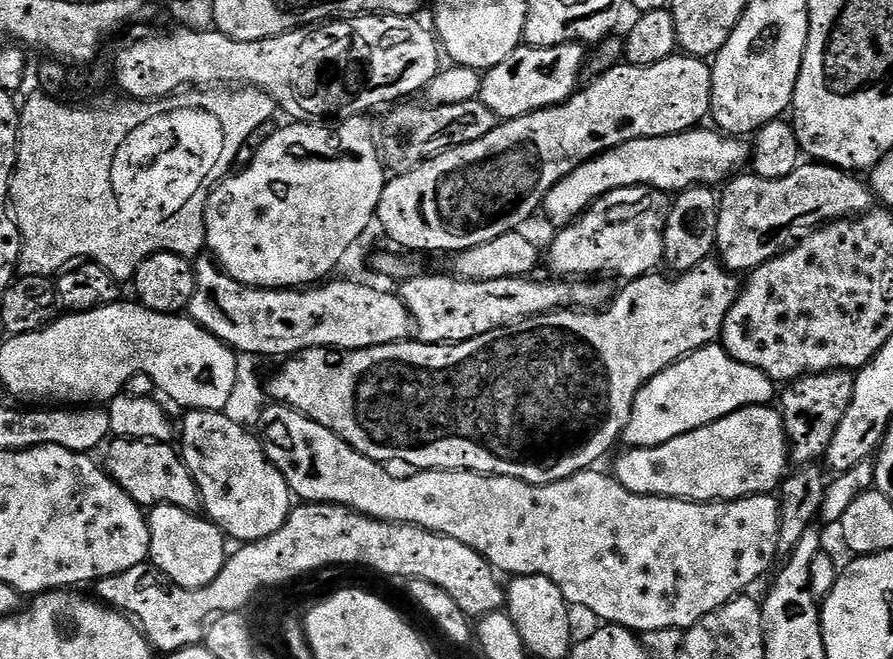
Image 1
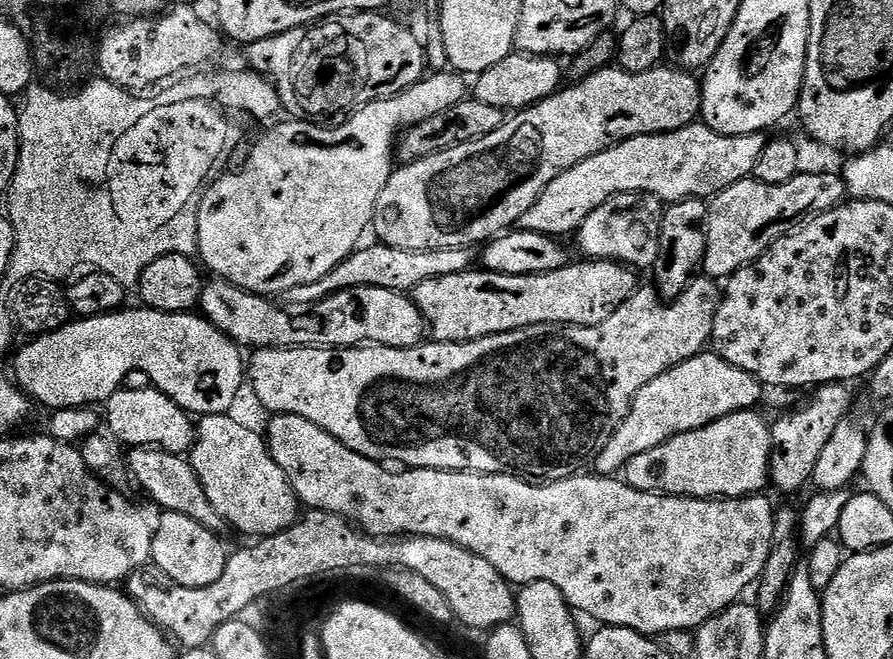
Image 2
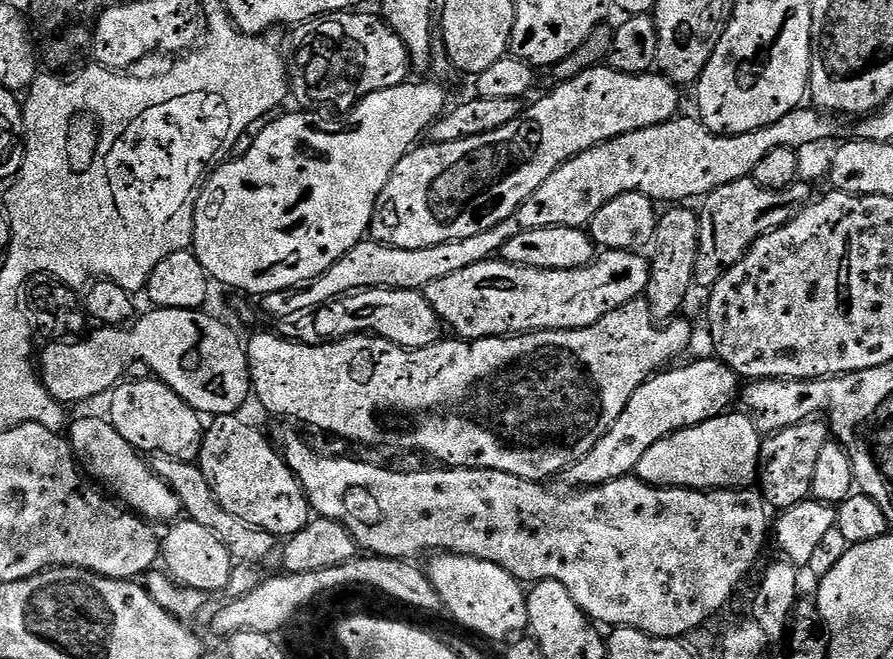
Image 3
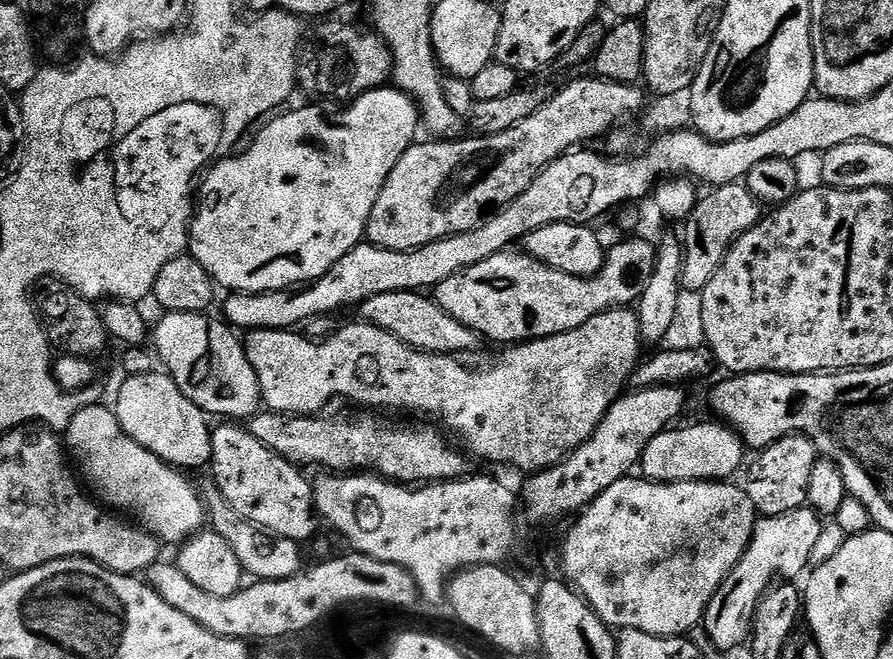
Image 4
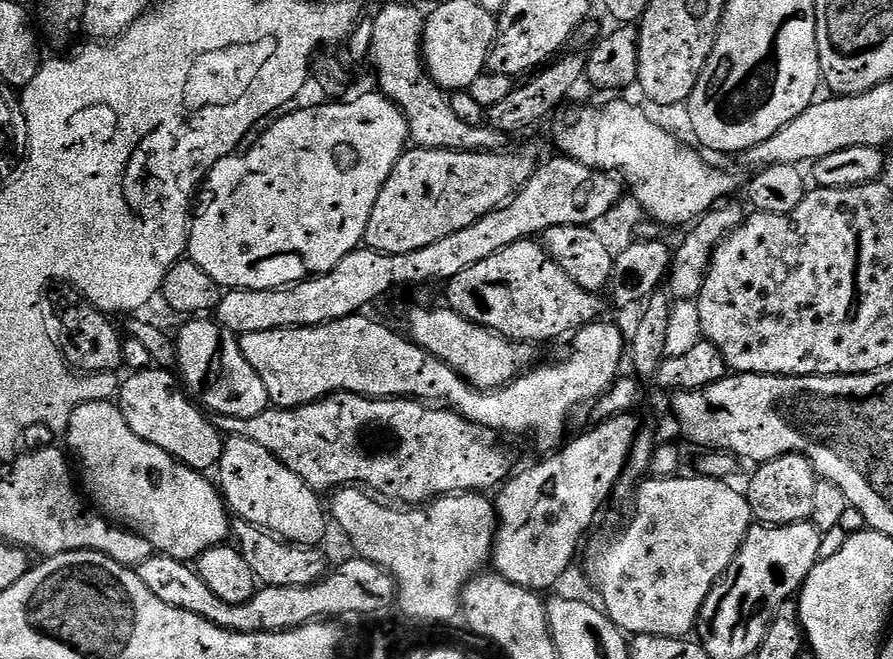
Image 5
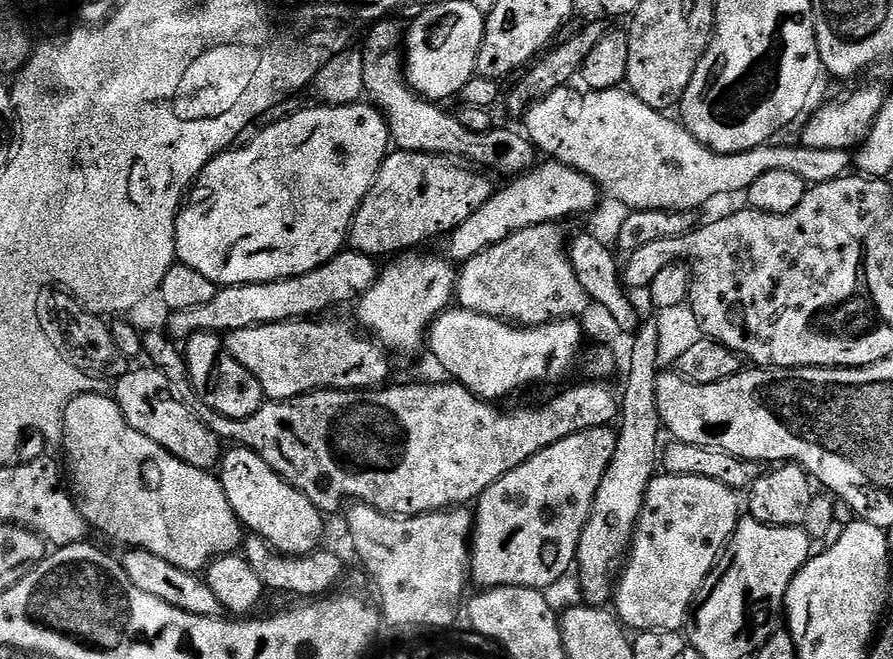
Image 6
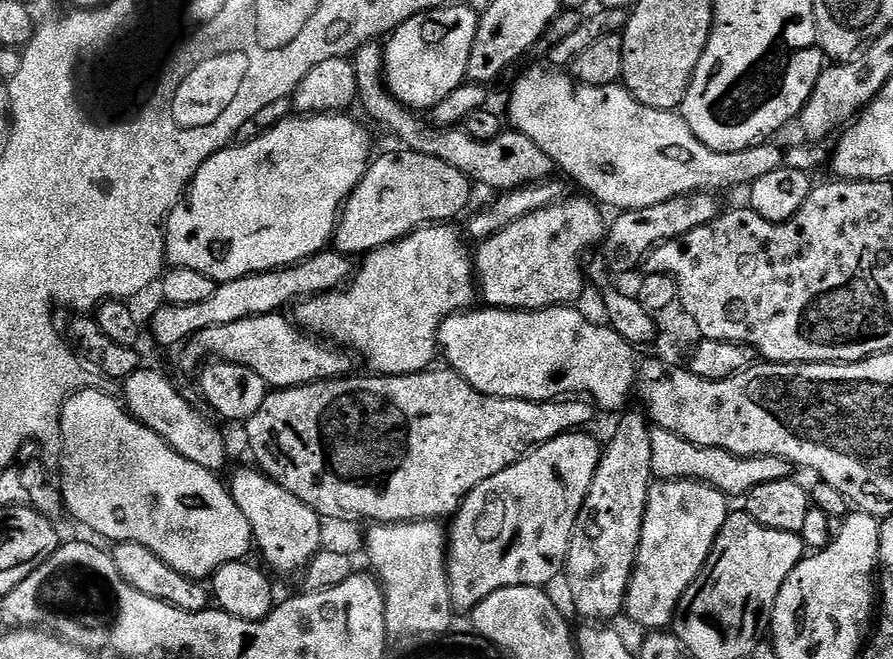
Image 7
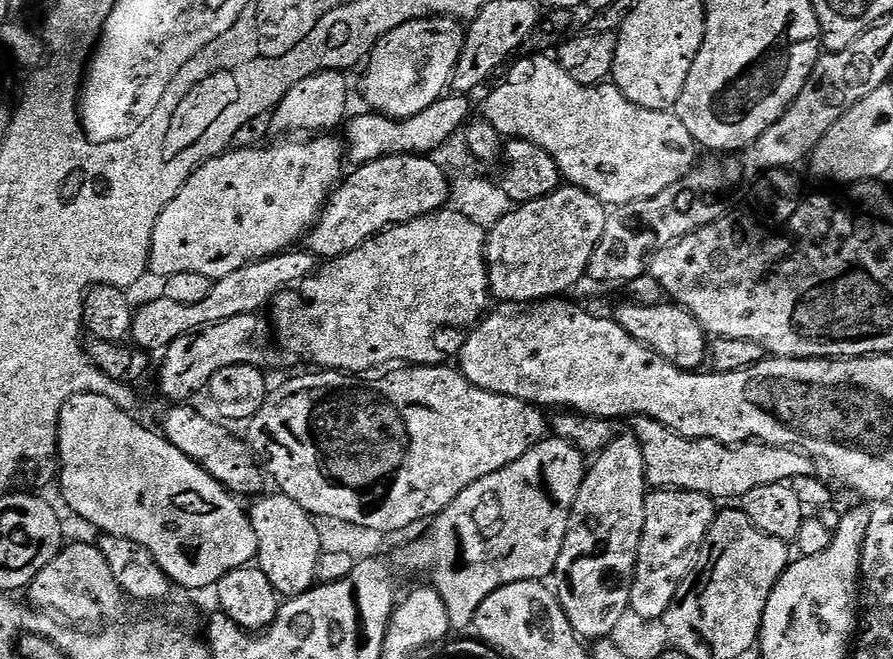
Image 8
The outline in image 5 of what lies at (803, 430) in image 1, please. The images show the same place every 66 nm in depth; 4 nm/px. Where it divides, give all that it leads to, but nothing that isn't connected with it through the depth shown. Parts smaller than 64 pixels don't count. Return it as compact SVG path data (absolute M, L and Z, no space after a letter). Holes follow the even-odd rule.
M788 452L773 460L765 460L748 480L746 495L753 521L764 526L803 524L811 521L814 510L814 486L817 482L814 466L799 452Z

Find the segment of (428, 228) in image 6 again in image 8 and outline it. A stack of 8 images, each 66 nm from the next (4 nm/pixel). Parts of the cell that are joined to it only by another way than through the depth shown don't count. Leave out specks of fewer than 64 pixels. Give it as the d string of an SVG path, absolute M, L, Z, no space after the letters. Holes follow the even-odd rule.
M428 154L383 156L369 164L353 167L329 192L327 200L324 201L324 209L320 211L320 217L308 229L307 251L321 261L327 262L342 254L350 254L350 250L358 250L358 246L362 246L367 240L374 239L378 233L388 228L441 211L450 200L450 177L448 178L447 174L432 160L435 159Z

